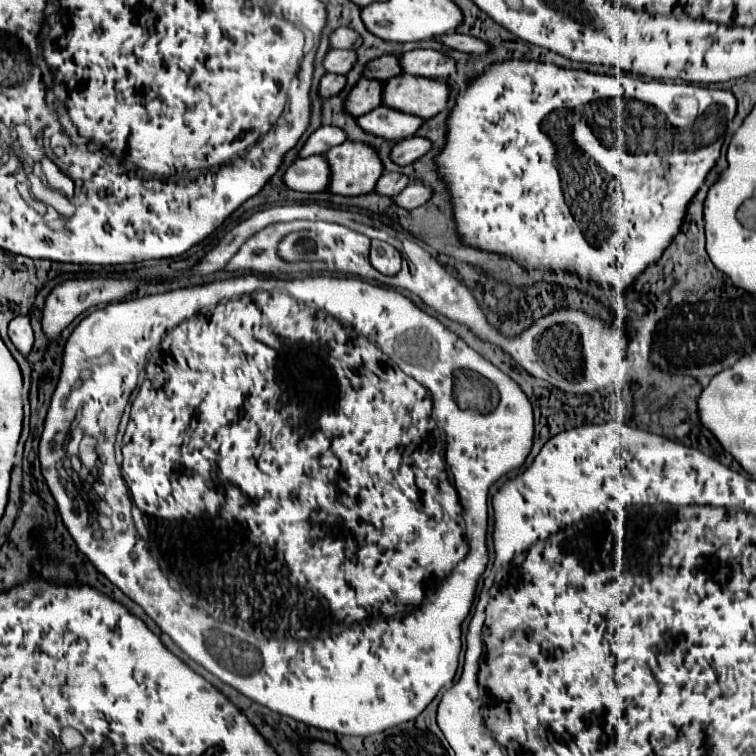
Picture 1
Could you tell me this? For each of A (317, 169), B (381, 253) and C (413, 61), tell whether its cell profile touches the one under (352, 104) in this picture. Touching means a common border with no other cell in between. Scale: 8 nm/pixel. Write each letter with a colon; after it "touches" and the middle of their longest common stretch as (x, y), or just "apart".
A: apart
B: apart
C: apart

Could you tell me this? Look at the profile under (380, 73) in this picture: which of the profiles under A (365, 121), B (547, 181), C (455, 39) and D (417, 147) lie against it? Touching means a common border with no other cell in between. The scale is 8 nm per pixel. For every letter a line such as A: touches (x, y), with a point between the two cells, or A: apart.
A: apart
B: apart
C: apart
D: apart

